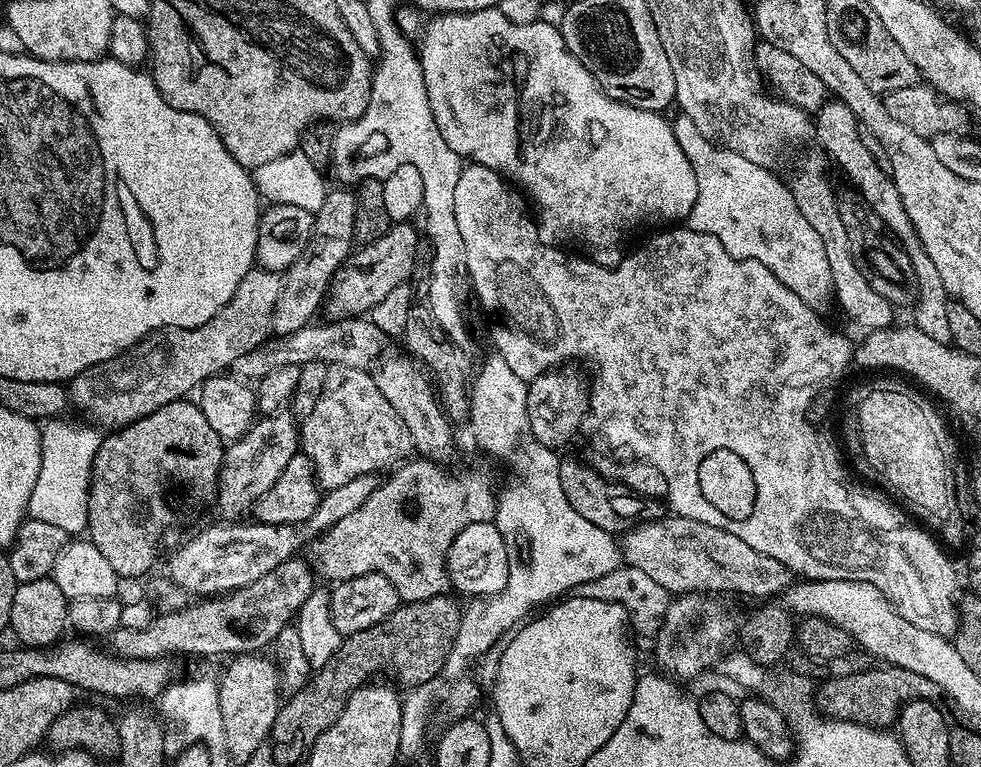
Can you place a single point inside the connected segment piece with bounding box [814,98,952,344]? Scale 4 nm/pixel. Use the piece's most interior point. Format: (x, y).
(836, 128)

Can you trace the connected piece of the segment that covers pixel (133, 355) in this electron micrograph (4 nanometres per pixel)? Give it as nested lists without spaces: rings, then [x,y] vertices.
[[[253,266],[246,278],[238,282],[234,298],[230,298],[210,322],[197,328],[165,328],[152,332],[121,356],[75,376],[70,382],[71,407],[85,412],[87,419],[101,429],[119,430],[170,402],[195,393],[204,380],[231,369],[236,358],[269,339],[281,279],[281,273]]]

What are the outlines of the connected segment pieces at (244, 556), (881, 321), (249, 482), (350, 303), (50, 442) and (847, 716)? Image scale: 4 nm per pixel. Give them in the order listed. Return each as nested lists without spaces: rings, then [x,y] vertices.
[[[359,476],[346,486],[329,488],[321,495],[320,504],[300,524],[240,524],[244,522],[224,522],[228,524],[212,524],[192,536],[168,560],[167,579],[179,584],[185,593],[197,592],[200,598],[215,598],[221,594],[236,592],[239,588],[250,586],[262,578],[262,574],[270,574],[274,566],[282,566],[282,562],[293,559],[296,552],[305,547],[306,542],[325,532],[334,522],[354,514],[370,494],[379,486],[381,477]]]
[[[821,155],[808,156],[796,168],[796,173],[790,179],[790,187],[794,202],[798,202],[798,210],[814,226],[814,231],[818,233],[818,238],[822,238],[822,247],[826,250],[826,262],[830,262],[830,278],[832,279],[832,291],[835,303],[840,303],[840,308],[857,324],[864,328],[865,333],[877,332],[883,328],[893,327],[897,309],[870,282],[865,278],[864,271],[856,262],[852,251],[852,243],[848,237],[849,224],[844,221],[844,212],[840,204],[836,201],[836,196],[832,193],[832,188],[828,185],[828,180],[820,176],[824,172],[824,163]]]
[[[291,411],[275,412],[273,416],[261,415],[244,436],[231,441],[224,449],[224,467],[220,470],[218,488],[219,503],[224,503],[225,517],[240,518],[244,511],[251,509],[274,482],[278,474],[286,470],[290,458],[298,454],[300,433],[298,421]]]
[[[412,222],[393,223],[388,232],[382,234],[382,238],[378,238],[378,242],[370,242],[357,247],[352,255],[344,259],[344,265],[333,274],[332,280],[328,283],[326,293],[326,309],[328,308],[328,316],[333,321],[344,320],[348,317],[363,317],[365,314],[371,313],[372,308],[378,306],[378,302],[382,302],[382,298],[386,298],[386,294],[390,294],[390,290],[409,283],[414,267],[415,248],[422,241],[417,225],[415,228],[413,224]]]
[[[57,418],[49,419],[41,427],[42,466],[28,503],[29,517],[38,522],[50,522],[70,534],[83,533],[88,527],[88,495],[92,485],[94,454],[98,454],[102,439],[99,427],[84,424],[71,424],[68,418]]]
[[[876,666],[869,672],[852,672],[849,676],[836,676],[814,692],[814,707],[821,716],[829,720],[845,720],[855,724],[867,724],[870,728],[887,729],[895,725],[896,713],[900,705],[911,700],[925,700],[931,704],[940,704],[945,699],[942,686],[914,674],[912,670],[902,670],[891,666]]]

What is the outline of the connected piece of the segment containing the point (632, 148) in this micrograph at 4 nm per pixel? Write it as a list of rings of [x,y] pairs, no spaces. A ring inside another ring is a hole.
[[[495,6],[476,8],[473,12],[442,12],[429,20],[432,21],[425,26],[424,33],[420,36],[418,55],[424,71],[426,94],[430,98],[430,110],[434,114],[434,122],[438,122],[442,138],[446,138],[446,146],[450,146],[450,150],[457,152],[460,157],[470,158],[471,163],[494,170],[527,197],[534,209],[538,238],[543,244],[551,248],[579,250],[598,266],[614,268],[626,255],[624,235],[634,231],[639,224],[672,226],[677,222],[687,221],[698,198],[698,178],[694,178],[694,166],[690,166],[690,158],[686,158],[686,154],[682,154],[682,146],[678,146],[678,138],[672,133],[671,123],[667,119],[664,121],[665,117],[661,113],[638,110],[629,104],[611,100],[602,91],[599,82],[592,77],[590,70],[586,70],[586,66],[582,66],[582,62],[574,58],[555,23],[510,22],[510,18],[506,18],[506,14],[502,14]]]

